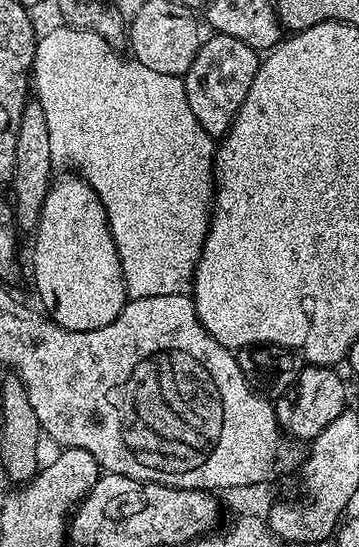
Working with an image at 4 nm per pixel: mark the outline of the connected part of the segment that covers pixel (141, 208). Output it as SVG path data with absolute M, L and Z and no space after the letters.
M70 26L60 27L51 29L46 36L44 33L38 39L35 62L31 73L31 88L35 93L36 103L43 106L43 115L47 118L47 134L51 138L53 163L57 166L66 164L69 167L66 169L79 174L81 179L86 180L91 185L95 194L99 194L109 219L109 229L113 235L117 253L121 259L125 290L132 299L155 298L163 294L188 293L193 282L193 272L197 268L205 239L209 233L211 205L215 200L213 186L214 137L209 136L207 130L203 130L203 126L199 126L199 118L195 118L195 114L191 114L191 106L187 106L187 90L182 77L158 74L156 70L147 70L147 66L137 63L132 58L124 60L116 47L108 44L95 32Z

